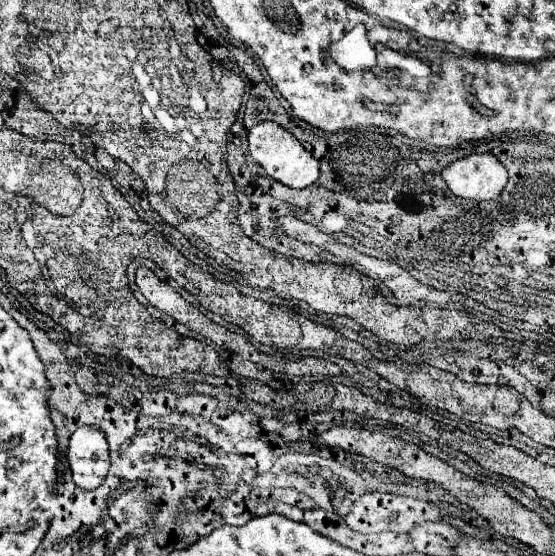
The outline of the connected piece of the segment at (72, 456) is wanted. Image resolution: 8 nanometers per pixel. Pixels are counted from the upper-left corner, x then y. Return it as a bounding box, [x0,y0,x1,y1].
[67,427,109,491]

